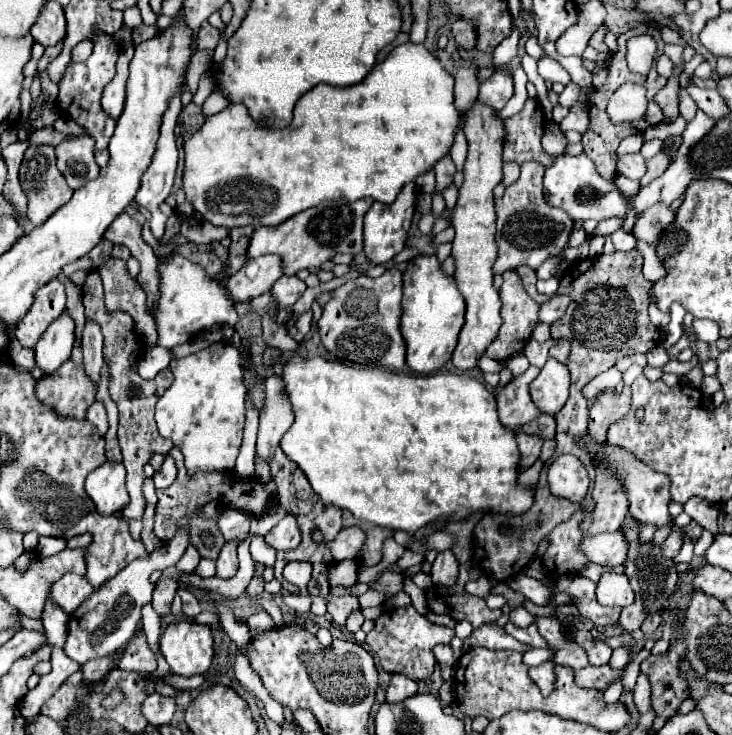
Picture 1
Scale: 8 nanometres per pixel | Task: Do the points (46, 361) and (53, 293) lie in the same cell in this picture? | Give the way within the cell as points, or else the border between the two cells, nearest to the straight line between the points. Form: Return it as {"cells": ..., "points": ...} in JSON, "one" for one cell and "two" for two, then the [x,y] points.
{"cells":"two","points":[[34,349],[42,334],[48,329],[48,326],[67,311]]}

